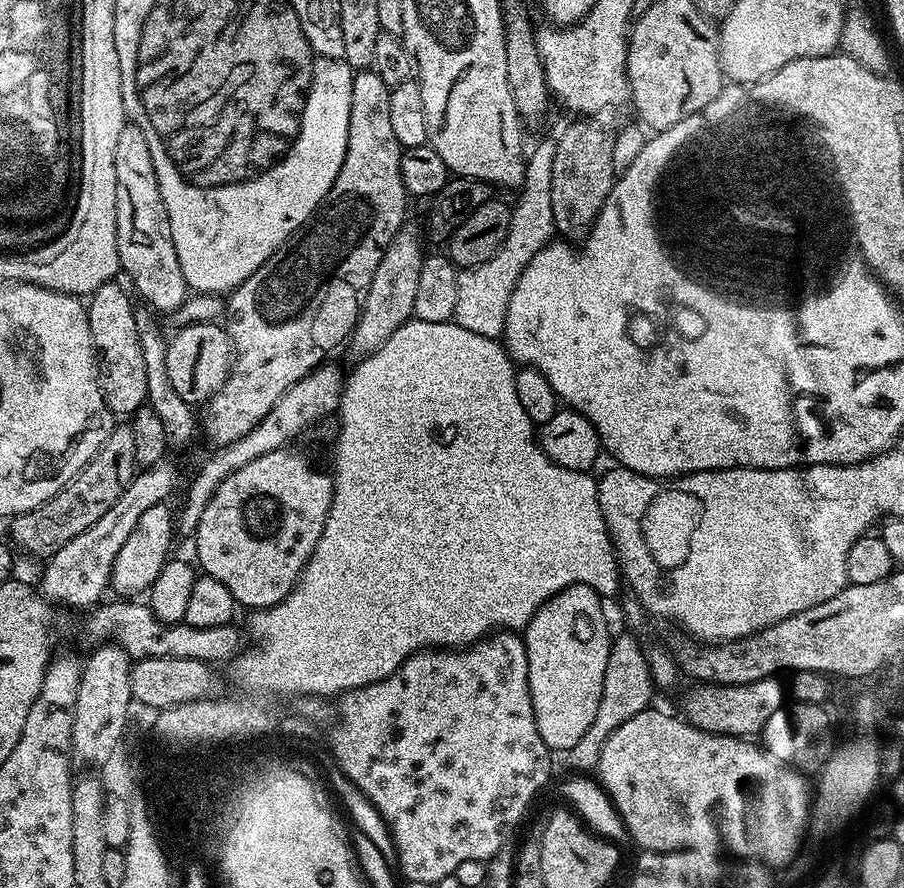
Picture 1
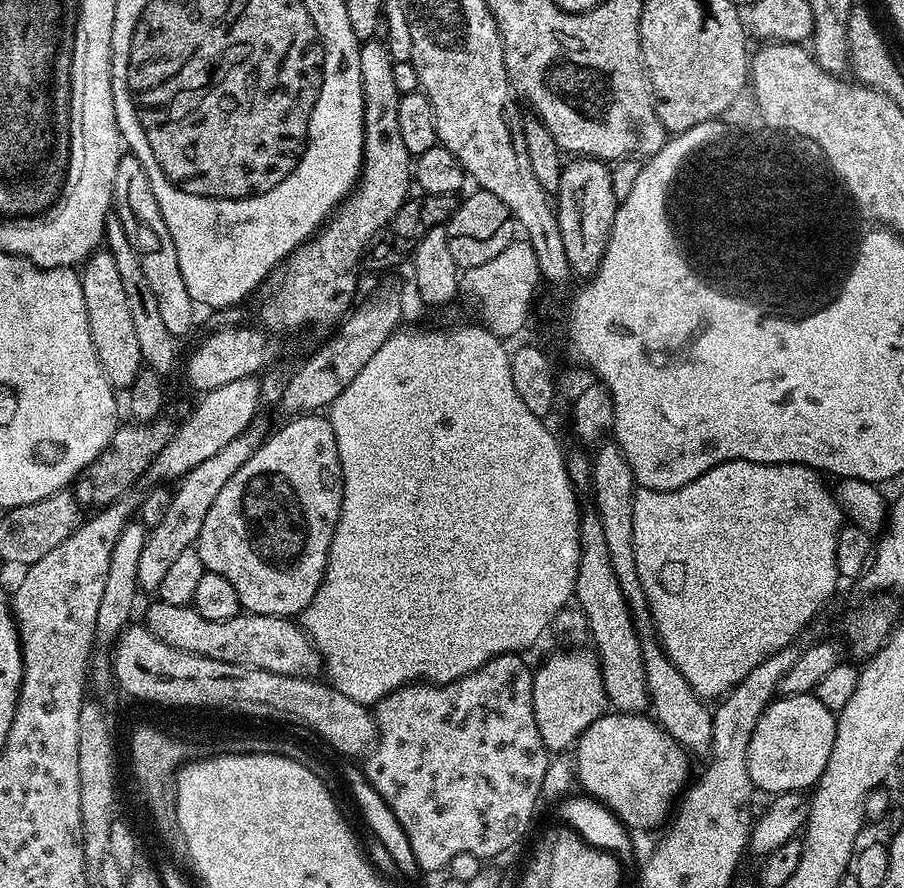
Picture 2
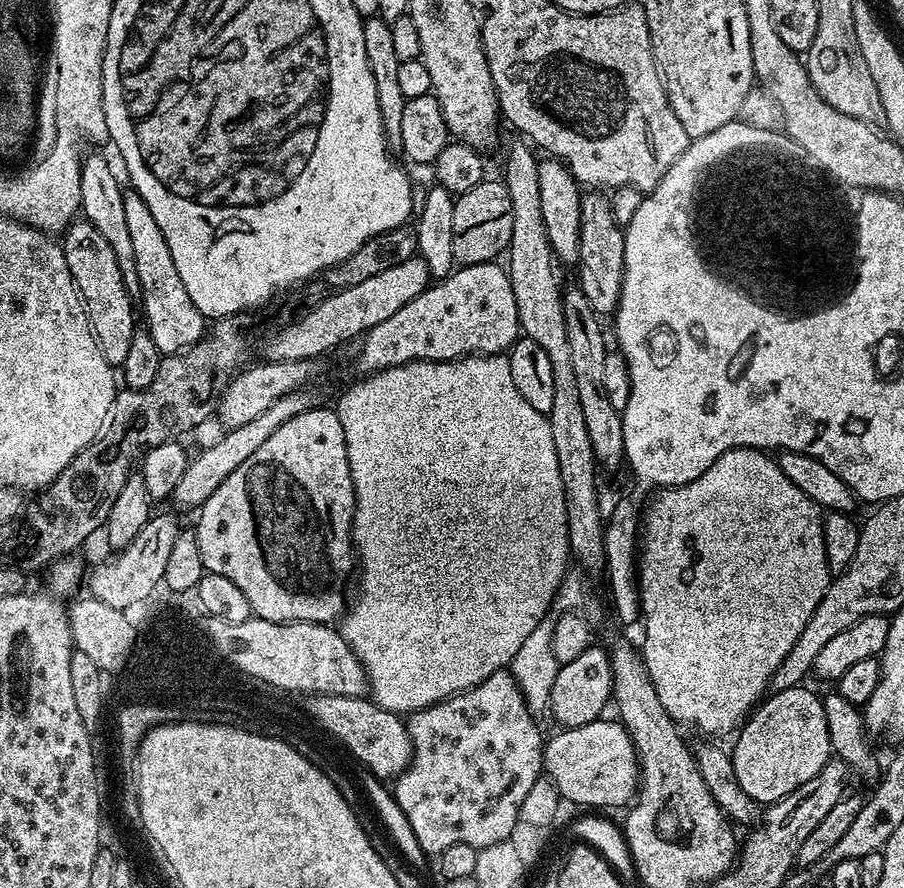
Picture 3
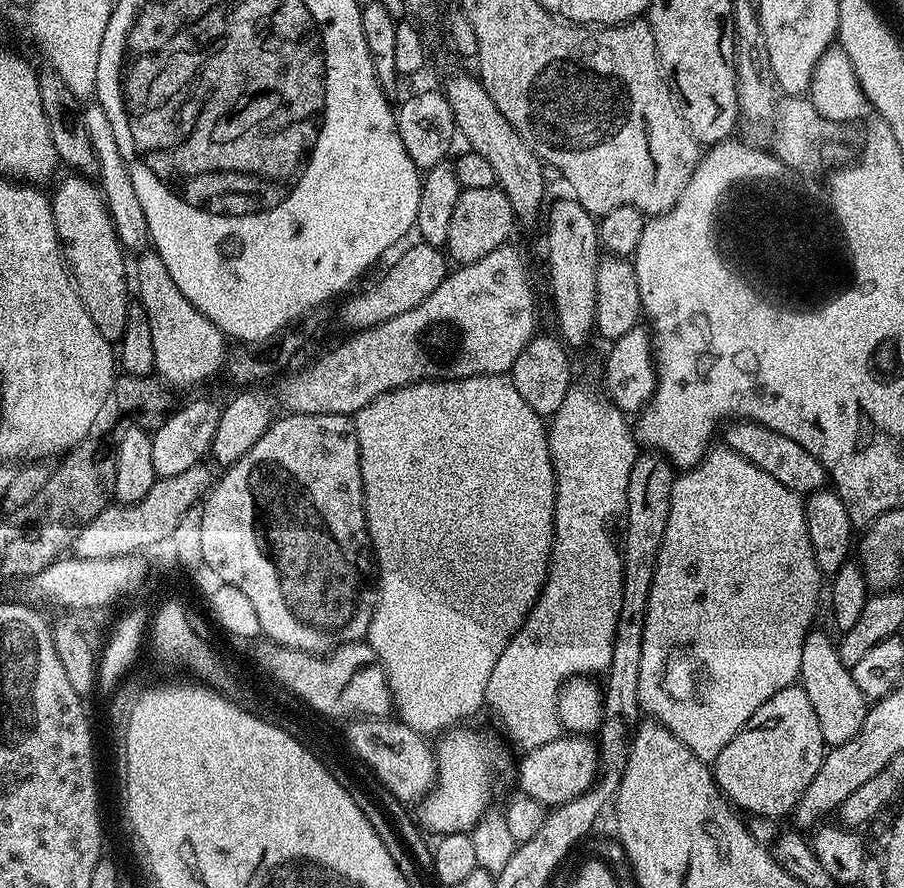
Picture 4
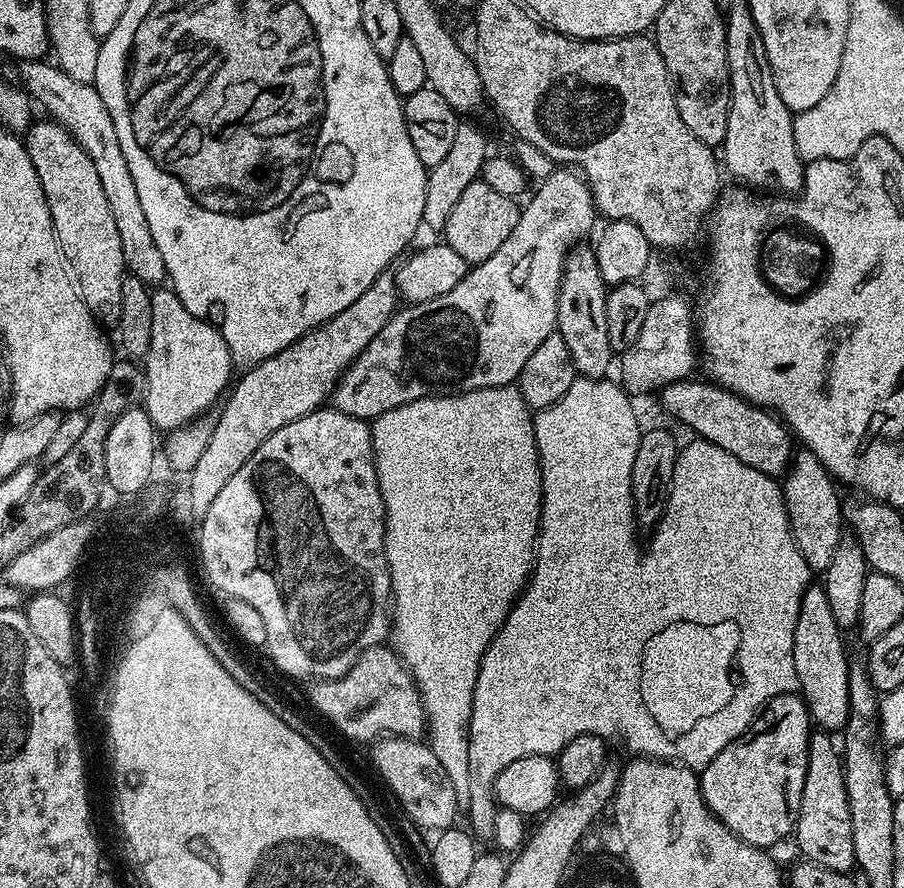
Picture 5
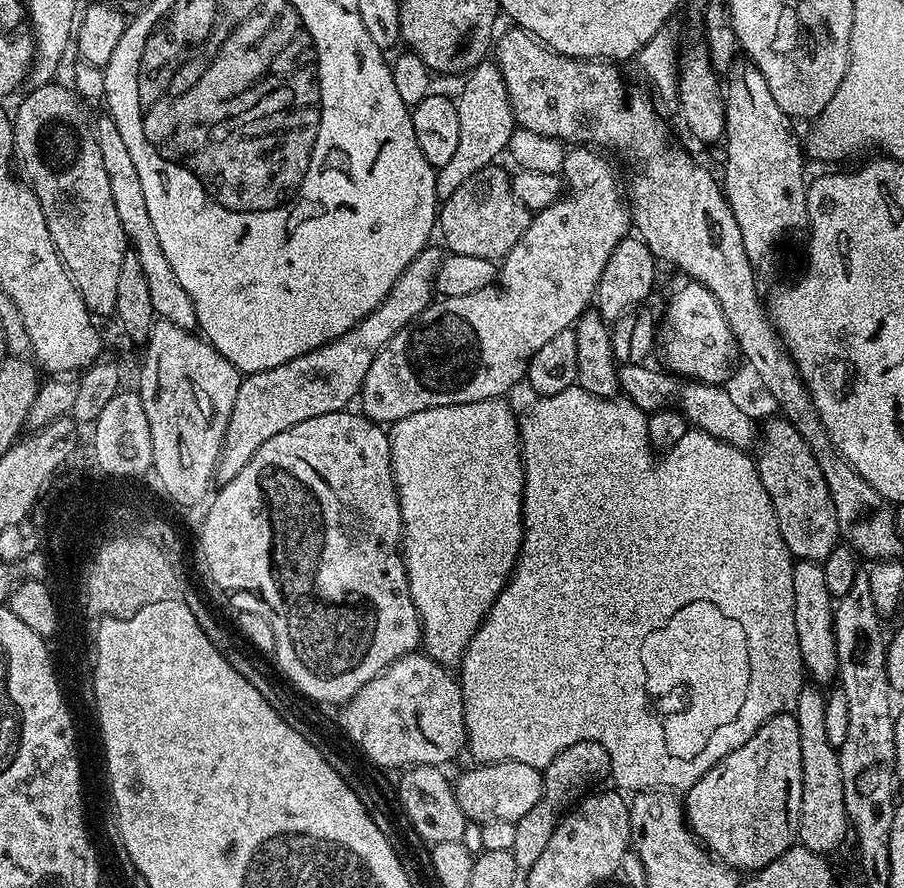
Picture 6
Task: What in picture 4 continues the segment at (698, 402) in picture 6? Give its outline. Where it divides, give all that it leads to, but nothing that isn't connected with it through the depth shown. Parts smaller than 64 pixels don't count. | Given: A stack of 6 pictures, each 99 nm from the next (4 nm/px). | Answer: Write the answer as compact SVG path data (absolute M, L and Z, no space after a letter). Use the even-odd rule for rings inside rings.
M733 419L723 432L723 443L727 447L742 454L746 462L754 462L758 470L766 470L766 474L772 475L777 482L782 482L782 486L801 494L819 492L825 487L826 473L824 467L818 462L818 458L814 458L810 450L802 450L802 446L786 438L786 434L778 434L778 430L770 430L753 420L737 419Z

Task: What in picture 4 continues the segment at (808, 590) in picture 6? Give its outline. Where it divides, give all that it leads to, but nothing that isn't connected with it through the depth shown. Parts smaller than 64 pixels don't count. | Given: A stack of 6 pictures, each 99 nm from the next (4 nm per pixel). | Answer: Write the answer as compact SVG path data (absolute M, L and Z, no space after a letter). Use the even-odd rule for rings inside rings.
M809 631L802 646L799 687L804 689L810 706L814 706L814 715L818 717L818 727L822 729L825 745L835 746L850 742L858 730L870 707L864 699L862 690L858 690L852 677L852 669L847 668L840 657L840 649L835 639L831 640L824 632Z

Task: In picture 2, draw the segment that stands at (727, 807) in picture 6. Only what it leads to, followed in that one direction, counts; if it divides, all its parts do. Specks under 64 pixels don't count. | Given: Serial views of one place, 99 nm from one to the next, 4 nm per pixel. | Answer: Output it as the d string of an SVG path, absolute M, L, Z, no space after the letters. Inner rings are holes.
M798 694L797 696L780 696L768 705L758 718L758 726L754 726L754 734L750 738L748 751L748 773L753 785L764 792L779 794L781 792L804 792L820 781L820 775L826 770L826 762L830 762L830 750L834 750L836 737L836 716L815 694Z

